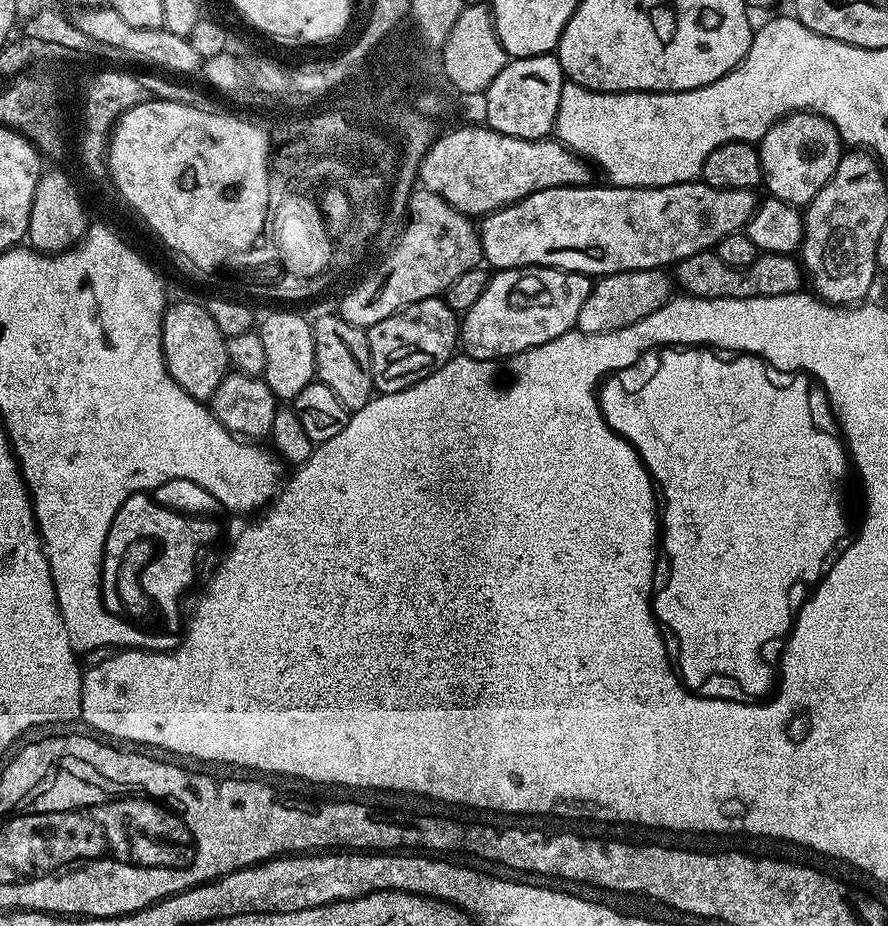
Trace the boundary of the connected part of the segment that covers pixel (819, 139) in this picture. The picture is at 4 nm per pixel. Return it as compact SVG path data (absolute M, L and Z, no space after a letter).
M789 112L782 116L777 124L768 127L758 147L767 195L797 206L807 206L814 194L830 182L846 151L836 127L816 112Z

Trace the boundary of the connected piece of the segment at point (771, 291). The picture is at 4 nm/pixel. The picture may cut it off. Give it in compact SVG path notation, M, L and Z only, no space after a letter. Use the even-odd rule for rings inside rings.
M709 250L694 254L675 265L674 284L683 295L697 296L698 298L774 298L778 294L799 292L805 287L806 273L795 255L783 256L782 254L760 254L753 264L744 268L735 268L727 265L715 251Z

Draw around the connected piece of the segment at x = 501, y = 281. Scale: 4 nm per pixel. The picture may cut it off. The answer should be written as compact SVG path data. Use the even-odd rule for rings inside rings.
M558 268L501 269L488 279L480 298L467 312L463 313L459 325L459 345L461 351L475 360L506 360L534 346L545 345L554 338L571 331L577 322L578 314L592 290L591 277L581 272L562 271Z

